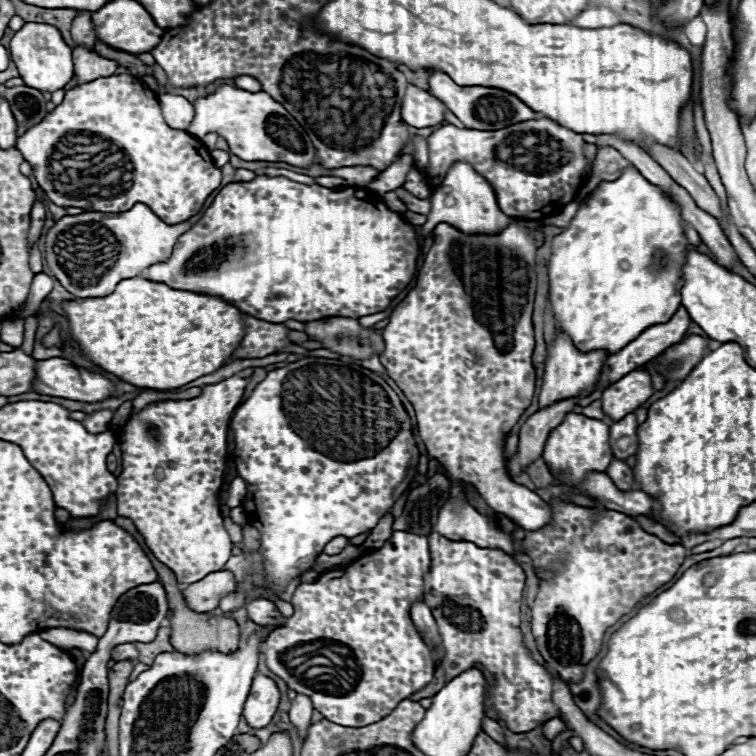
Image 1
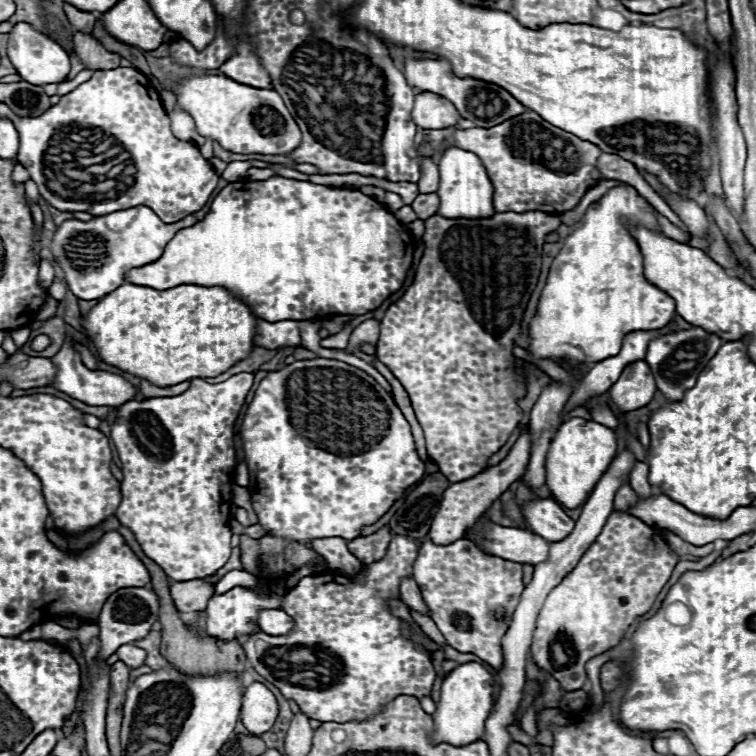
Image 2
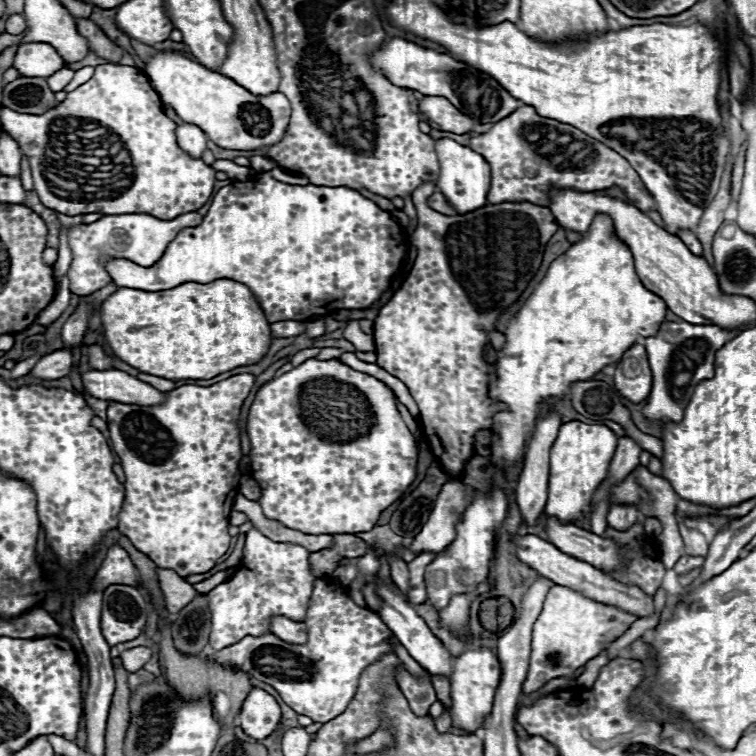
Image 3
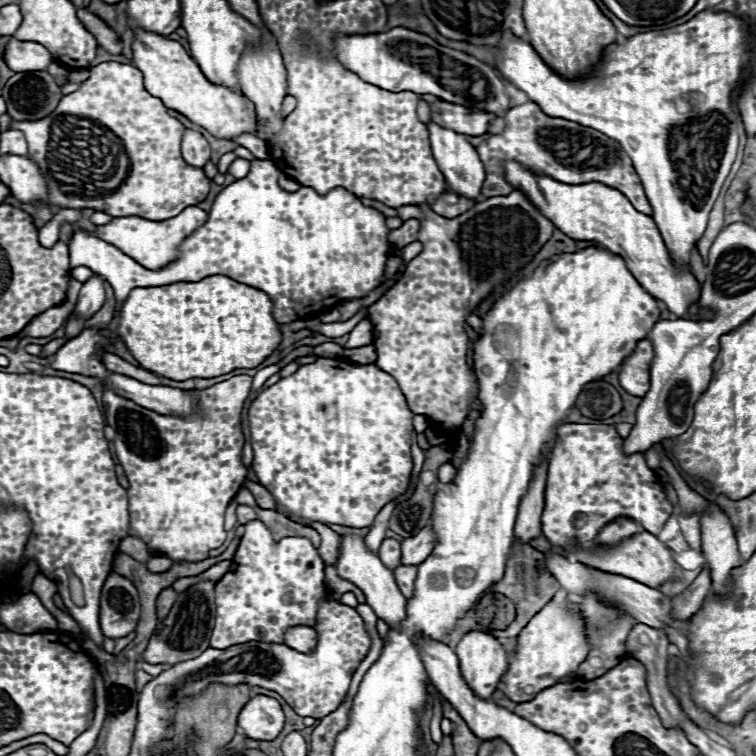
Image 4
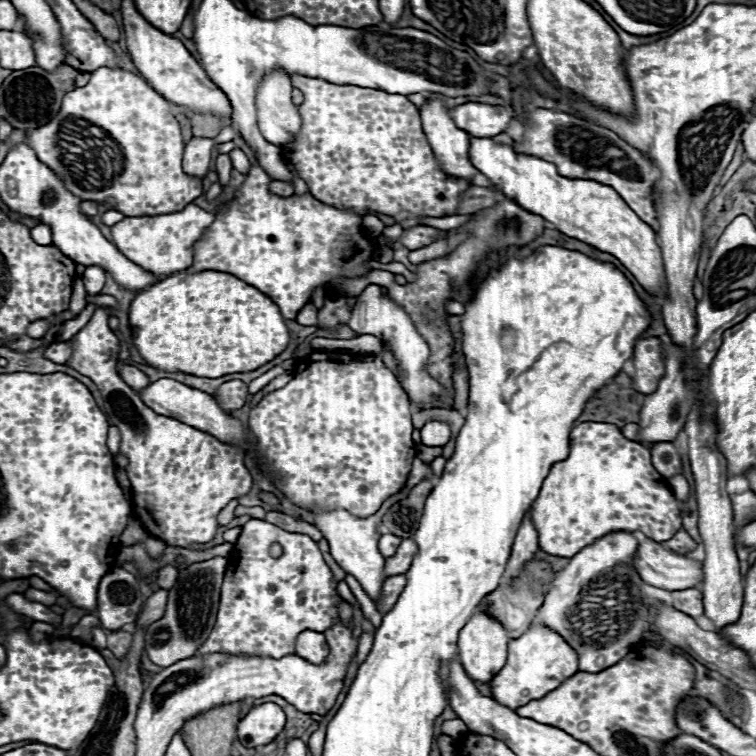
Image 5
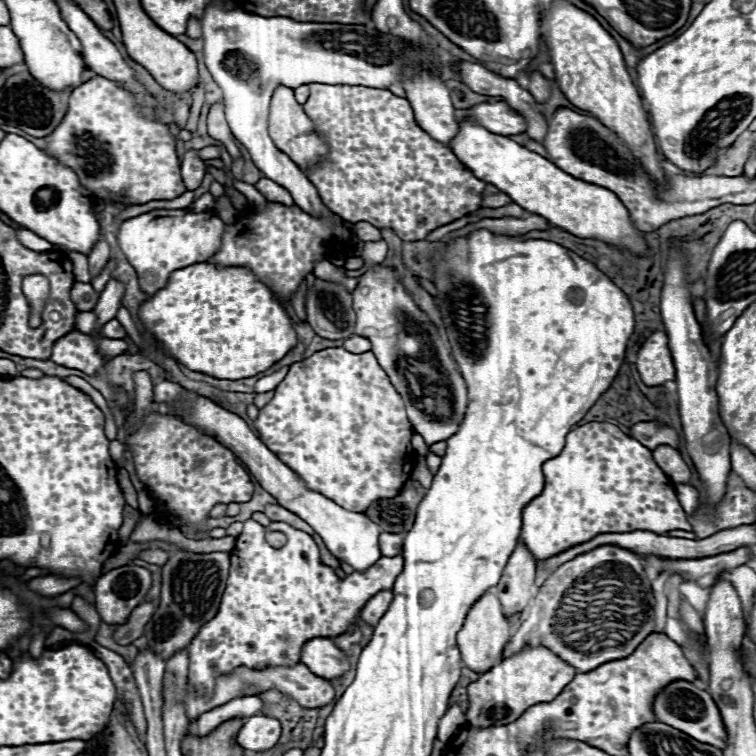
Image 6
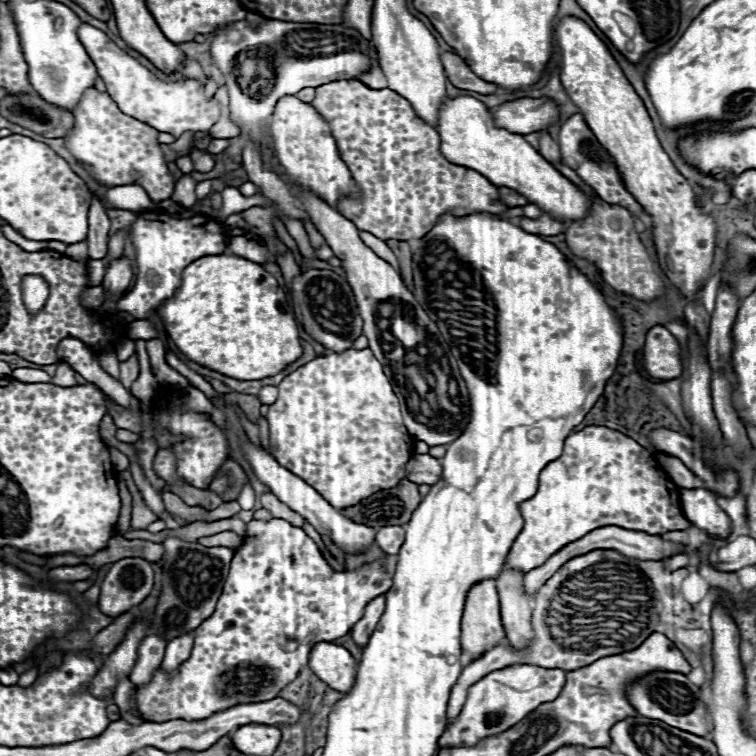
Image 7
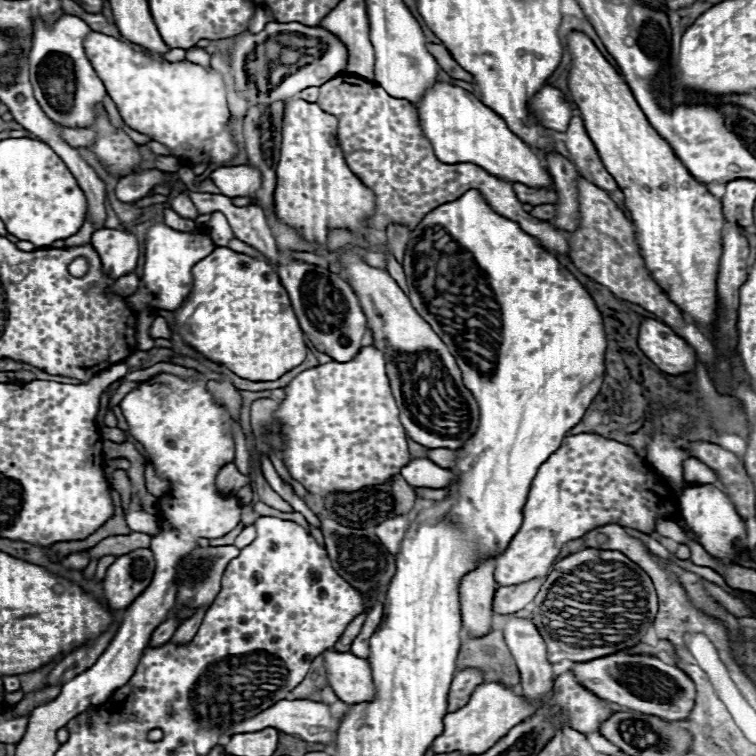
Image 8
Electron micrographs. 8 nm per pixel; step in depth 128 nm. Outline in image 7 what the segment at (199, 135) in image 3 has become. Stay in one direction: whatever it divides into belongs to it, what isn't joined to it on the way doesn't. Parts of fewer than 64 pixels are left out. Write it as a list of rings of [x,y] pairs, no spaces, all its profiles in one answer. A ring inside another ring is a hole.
[[[182,176],[178,182],[176,182],[176,188],[174,188],[174,194],[172,194],[172,200],[178,202],[182,208],[192,208],[196,204],[196,194],[194,194],[194,186],[196,182],[190,178],[190,176]]]

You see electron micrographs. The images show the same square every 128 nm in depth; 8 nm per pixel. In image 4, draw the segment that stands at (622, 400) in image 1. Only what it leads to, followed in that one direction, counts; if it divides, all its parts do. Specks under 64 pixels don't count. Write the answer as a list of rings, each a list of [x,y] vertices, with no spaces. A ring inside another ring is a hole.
[[[640,340],[636,350],[620,366],[620,384],[632,396],[644,396],[650,388],[650,364],[654,358],[652,342]]]

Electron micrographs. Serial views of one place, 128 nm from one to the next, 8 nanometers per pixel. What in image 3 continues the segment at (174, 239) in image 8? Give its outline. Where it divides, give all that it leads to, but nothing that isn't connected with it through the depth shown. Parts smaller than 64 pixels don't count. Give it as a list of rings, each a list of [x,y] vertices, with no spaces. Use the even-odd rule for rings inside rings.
[[[188,212],[180,214],[174,220],[160,220],[150,214],[118,214],[118,216],[102,216],[100,220],[92,224],[80,224],[68,230],[68,244],[72,248],[72,264],[68,268],[68,278],[70,278],[70,290],[78,296],[88,296],[102,286],[110,284],[112,278],[104,270],[102,258],[112,256],[112,258],[126,258],[136,262],[138,266],[154,266],[172,242],[176,234],[184,228],[198,226],[202,222],[202,214],[198,212]]]

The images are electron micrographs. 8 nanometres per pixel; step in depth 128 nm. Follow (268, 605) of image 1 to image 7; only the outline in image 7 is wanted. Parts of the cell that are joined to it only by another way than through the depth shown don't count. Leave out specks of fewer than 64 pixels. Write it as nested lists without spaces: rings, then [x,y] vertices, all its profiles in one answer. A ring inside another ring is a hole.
[[[318,642],[312,648],[308,666],[314,674],[326,682],[330,688],[338,692],[352,690],[356,682],[356,660],[344,646],[336,646],[332,642]]]

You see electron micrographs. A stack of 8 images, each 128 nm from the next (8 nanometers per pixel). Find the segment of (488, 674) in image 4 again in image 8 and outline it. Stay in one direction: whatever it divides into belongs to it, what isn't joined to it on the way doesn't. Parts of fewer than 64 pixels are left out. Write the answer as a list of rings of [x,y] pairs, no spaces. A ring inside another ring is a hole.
[[[482,560],[460,580],[462,624],[468,634],[484,636],[492,626],[492,598],[496,592],[494,560]]]

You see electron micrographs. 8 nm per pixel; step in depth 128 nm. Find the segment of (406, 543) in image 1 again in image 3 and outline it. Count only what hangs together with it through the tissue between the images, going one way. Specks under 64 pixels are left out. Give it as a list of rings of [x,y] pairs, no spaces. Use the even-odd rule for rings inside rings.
[[[334,578],[316,580],[304,622],[308,626],[308,642],[306,644],[288,644],[288,642],[276,638],[274,634],[258,636],[258,638],[246,636],[228,648],[216,650],[208,658],[212,658],[214,662],[220,662],[222,666],[228,666],[230,670],[244,670],[252,678],[274,686],[278,690],[278,694],[282,696],[282,700],[298,714],[310,716],[314,722],[328,722],[332,718],[336,718],[338,714],[342,714],[346,710],[348,702],[354,698],[356,684],[358,684],[362,670],[368,664],[372,664],[376,658],[380,658],[384,652],[392,652],[392,646],[388,642],[390,630],[380,620],[380,616],[376,612],[356,606],[346,596],[346,588],[342,588]],[[402,670],[396,676],[398,676],[400,690],[402,690],[402,694],[406,696],[408,704],[410,704],[410,710],[416,716],[426,716],[428,708],[436,702],[436,692],[430,684],[430,674],[426,672],[426,676],[422,680],[418,680],[410,672]]]

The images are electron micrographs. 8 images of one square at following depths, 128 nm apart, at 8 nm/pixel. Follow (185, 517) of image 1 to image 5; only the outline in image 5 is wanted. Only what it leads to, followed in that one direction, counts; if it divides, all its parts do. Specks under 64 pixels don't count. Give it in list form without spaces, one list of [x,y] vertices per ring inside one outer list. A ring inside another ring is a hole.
[[[98,308],[94,312],[90,322],[74,336],[74,342],[72,342],[74,352],[72,352],[72,358],[68,360],[68,366],[72,366],[80,374],[94,380],[94,384],[104,396],[104,410],[106,410],[108,422],[112,426],[118,426],[122,432],[120,452],[128,456],[126,472],[128,472],[128,478],[132,482],[132,492],[134,492],[134,498],[132,498],[134,514],[140,518],[140,522],[152,536],[164,540],[166,544],[192,546],[192,544],[210,542],[218,528],[218,520],[216,520],[218,512],[230,500],[246,496],[252,488],[252,476],[248,468],[244,466],[244,452],[236,446],[216,440],[214,436],[202,430],[180,424],[178,420],[156,414],[152,408],[144,406],[140,396],[116,372],[120,340],[108,328],[108,318],[110,318],[110,308]],[[230,380],[230,382],[224,382],[218,392],[214,392],[214,398],[216,402],[230,414],[232,410],[238,410],[244,406],[246,402],[246,384],[240,382],[240,380]]]

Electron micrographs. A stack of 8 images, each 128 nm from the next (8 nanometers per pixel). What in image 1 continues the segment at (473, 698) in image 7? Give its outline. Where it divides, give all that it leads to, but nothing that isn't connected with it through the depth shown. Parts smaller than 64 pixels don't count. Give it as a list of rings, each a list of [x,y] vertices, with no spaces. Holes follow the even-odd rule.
[[[560,500],[550,502],[550,506],[552,522],[536,532],[526,532],[526,538],[522,540],[536,570],[546,566],[556,570],[552,582],[540,582],[540,592],[536,594],[532,608],[532,634],[548,666],[552,666],[564,682],[580,682],[584,678],[584,666],[602,650],[606,630],[614,626],[618,618],[626,616],[648,594],[656,592],[674,578],[686,558],[686,548],[680,544],[662,542],[658,536],[648,534],[634,518],[622,512],[604,510],[596,516],[590,508],[564,504]]]

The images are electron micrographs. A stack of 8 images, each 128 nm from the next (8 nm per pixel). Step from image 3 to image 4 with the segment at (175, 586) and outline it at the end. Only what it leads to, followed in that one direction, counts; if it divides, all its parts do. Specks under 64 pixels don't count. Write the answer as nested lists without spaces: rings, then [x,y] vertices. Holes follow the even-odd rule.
[[[150,554],[150,558],[148,558],[146,566],[148,566],[148,570],[150,570],[150,572],[164,572],[164,570],[168,570],[168,568],[172,566],[172,560],[170,560],[170,558],[166,558],[166,556]],[[164,588],[158,594],[158,598],[156,598],[156,616],[158,616],[158,620],[164,620],[166,618],[166,614],[172,608],[172,602],[174,600],[176,600],[176,592],[172,588]]]

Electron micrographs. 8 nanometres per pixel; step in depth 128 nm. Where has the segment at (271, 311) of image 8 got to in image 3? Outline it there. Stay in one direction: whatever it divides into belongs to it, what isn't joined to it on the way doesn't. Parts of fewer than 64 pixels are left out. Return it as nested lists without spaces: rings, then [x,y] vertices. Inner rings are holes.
[[[220,278],[220,280],[208,282],[208,284],[186,282],[186,284],[180,284],[176,288],[160,290],[160,292],[146,292],[146,290],[136,290],[136,288],[118,288],[108,300],[104,300],[104,304],[100,308],[100,316],[102,316],[102,326],[104,326],[104,332],[106,332],[106,342],[110,342],[112,352],[120,360],[124,360],[126,364],[138,368],[140,372],[146,372],[146,374],[152,374],[152,376],[160,376],[160,378],[166,378],[166,380],[210,380],[210,378],[214,378],[214,376],[218,376],[222,372],[230,372],[230,370],[234,370],[238,366],[250,366],[250,364],[260,362],[264,358],[264,354],[268,352],[270,344],[272,344],[270,324],[268,324],[260,304],[258,304],[256,296],[242,282],[232,282],[228,278]]]

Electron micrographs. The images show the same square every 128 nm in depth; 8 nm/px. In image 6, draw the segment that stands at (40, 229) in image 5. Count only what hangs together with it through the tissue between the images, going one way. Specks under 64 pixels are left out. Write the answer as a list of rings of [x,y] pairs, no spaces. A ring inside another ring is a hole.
[[[18,228],[18,230],[16,230],[16,236],[18,236],[18,240],[20,240],[25,247],[34,251],[50,251],[53,248],[50,242],[39,237],[37,234],[32,234],[30,230],[24,230],[24,228]]]

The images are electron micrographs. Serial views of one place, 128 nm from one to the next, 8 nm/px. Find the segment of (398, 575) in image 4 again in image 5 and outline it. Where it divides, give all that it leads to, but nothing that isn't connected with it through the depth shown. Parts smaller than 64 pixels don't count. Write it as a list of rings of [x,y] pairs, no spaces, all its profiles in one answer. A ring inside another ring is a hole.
[[[400,574],[400,576],[390,576],[384,580],[382,584],[382,592],[380,592],[380,598],[376,600],[376,608],[380,614],[386,614],[398,600],[400,592],[404,590],[406,586],[406,576]]]

